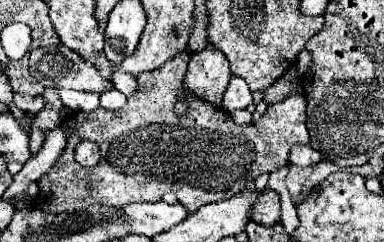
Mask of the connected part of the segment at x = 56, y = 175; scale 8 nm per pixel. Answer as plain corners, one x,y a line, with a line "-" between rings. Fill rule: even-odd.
188,49
182,51
176,59
170,59
160,69
142,73
138,77
138,91
128,99
128,103
118,111
106,111
102,107
96,107
92,113
74,111
70,113
70,119
62,119
62,123
70,123
66,127
68,135
68,147
62,153
62,157
54,163
54,167
38,181
40,195
36,201
36,209
42,209
46,213
66,213
66,211
78,211
92,205
106,205
106,207
126,207
130,203
152,203
160,201
164,193
172,191
178,195
178,201
184,205
188,213
198,211
202,205
212,201
230,199
246,189
252,187
254,179
262,173
272,173
274,169
280,169
288,165
290,149
296,143
308,143
308,129
306,129
306,97
302,93
288,95
284,101
268,105
266,113
256,121
248,125
236,125
232,117
214,105
208,105
200,99
190,99
190,109
186,115
176,115
174,105
184,95
184,71
188,65
190,53
-
82,141
94,141
100,147
100,161
96,167
82,167
74,151

